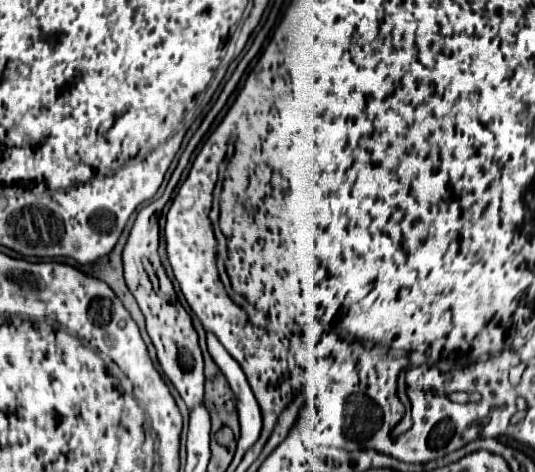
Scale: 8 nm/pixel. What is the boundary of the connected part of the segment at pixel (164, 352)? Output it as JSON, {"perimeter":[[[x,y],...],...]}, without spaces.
{"perimeter":[[[265,23],[258,32],[253,45],[240,60],[237,68],[225,84],[218,100],[205,116],[200,127],[194,133],[187,147],[181,154],[179,163],[166,186],[164,194],[159,200],[155,200],[155,202],[151,202],[149,206],[141,208],[141,212],[137,214],[135,224],[133,224],[131,232],[129,232],[127,244],[125,244],[125,248],[123,248],[125,282],[127,282],[131,294],[135,296],[135,300],[137,300],[137,304],[139,304],[139,308],[141,308],[145,320],[147,320],[147,332],[149,332],[149,336],[151,336],[155,348],[157,348],[157,358],[159,358],[159,362],[161,362],[161,366],[163,366],[163,372],[169,376],[169,380],[173,382],[173,386],[177,388],[177,392],[181,394],[181,398],[185,400],[185,404],[189,406],[189,410],[203,402],[203,382],[205,382],[205,376],[203,376],[203,356],[201,356],[201,348],[199,348],[199,342],[197,342],[197,332],[195,332],[195,328],[193,328],[191,316],[189,316],[189,312],[183,308],[183,304],[177,300],[173,282],[171,282],[171,278],[165,274],[165,268],[163,268],[161,258],[159,258],[159,252],[157,252],[157,250],[159,250],[159,216],[161,216],[163,206],[171,200],[172,193],[179,183],[182,172],[188,166],[192,153],[209,132],[216,116],[225,106],[231,94],[237,89],[244,72],[252,59],[262,50],[264,46],[262,44],[268,40],[276,24],[277,23]]]}

